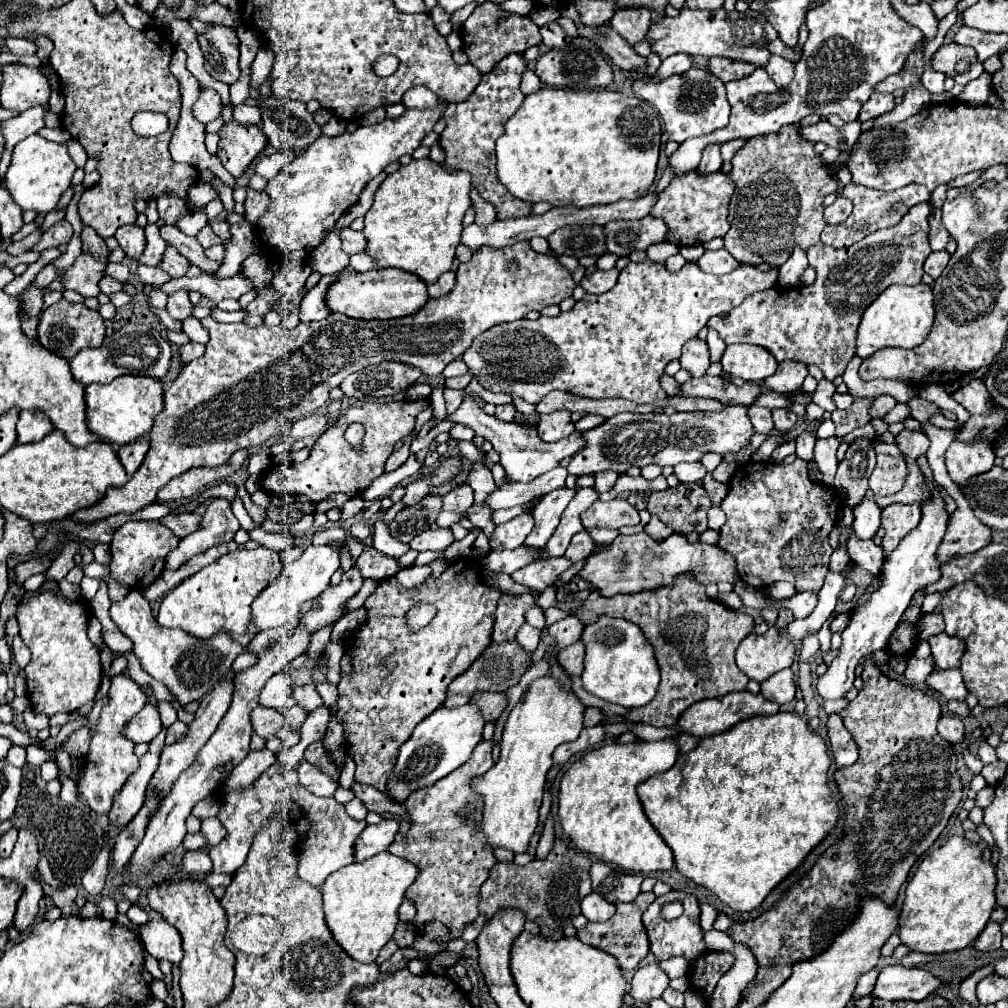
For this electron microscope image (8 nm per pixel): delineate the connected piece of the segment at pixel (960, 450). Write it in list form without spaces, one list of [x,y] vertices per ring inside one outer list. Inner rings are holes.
[[[954,439],[946,451],[946,467],[952,481],[968,487],[970,479],[990,471],[994,465],[994,451],[988,443],[960,443]]]

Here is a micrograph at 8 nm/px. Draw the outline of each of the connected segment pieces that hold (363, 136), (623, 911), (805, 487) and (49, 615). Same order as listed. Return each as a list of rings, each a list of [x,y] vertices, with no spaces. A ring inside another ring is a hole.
[[[438,97],[438,101],[440,103],[434,109],[406,109],[398,119],[386,117],[382,123],[370,127],[358,127],[352,133],[342,133],[338,137],[320,135],[308,149],[296,153],[296,157],[286,167],[282,167],[264,187],[264,191],[270,197],[270,205],[258,223],[260,241],[266,241],[268,247],[278,249],[280,253],[310,255],[326,239],[328,231],[334,229],[342,213],[358,201],[358,195],[368,185],[368,181],[374,179],[378,173],[382,173],[388,163],[398,161],[402,155],[412,155],[412,151],[420,147],[422,137],[432,133],[432,127],[442,117],[448,105],[444,97]]]
[[[640,893],[634,901],[630,903],[618,903],[616,913],[604,921],[604,923],[588,923],[586,927],[578,929],[576,937],[596,949],[602,949],[606,953],[610,953],[612,957],[616,957],[618,967],[620,969],[636,969],[638,963],[648,955],[650,951],[650,943],[646,937],[646,929],[642,925],[642,913],[648,909],[648,905],[656,899],[654,893]]]
[[[796,459],[790,465],[776,465],[770,461],[750,461],[740,465],[730,479],[728,495],[720,507],[726,513],[726,523],[720,529],[720,539],[716,547],[728,551],[736,559],[738,575],[746,585],[768,587],[776,581],[788,581],[798,591],[820,591],[828,573],[826,563],[832,555],[832,547],[828,545],[828,533],[836,525],[836,513],[842,509],[842,503],[840,499],[836,499],[834,489],[810,481],[806,473],[806,463],[802,459]],[[808,513],[814,513],[814,519],[808,519]]]
[[[42,591],[40,595],[20,601],[16,619],[20,625],[20,639],[32,651],[32,661],[26,671],[28,699],[38,713],[56,715],[72,713],[84,703],[90,703],[102,681],[100,653],[88,639],[88,601],[66,599],[58,591]]]

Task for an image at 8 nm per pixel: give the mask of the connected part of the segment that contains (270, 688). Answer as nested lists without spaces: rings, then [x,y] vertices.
[[[284,671],[276,673],[266,681],[266,685],[260,693],[260,705],[284,713],[296,705],[292,691],[294,691],[294,687],[292,687],[292,681],[286,677],[286,673]]]

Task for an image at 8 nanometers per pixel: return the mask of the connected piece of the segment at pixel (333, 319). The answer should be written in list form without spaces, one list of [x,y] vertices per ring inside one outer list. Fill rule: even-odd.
[[[520,241],[520,243],[514,243],[514,245],[502,247],[502,249],[490,249],[490,247],[486,247],[484,251],[474,253],[474,257],[472,257],[468,263],[460,263],[460,267],[456,269],[456,287],[454,287],[448,295],[444,295],[444,297],[440,297],[440,299],[428,299],[426,305],[424,305],[420,311],[416,311],[414,315],[408,315],[408,317],[400,317],[400,319],[390,319],[390,321],[360,321],[360,319],[348,319],[346,315],[340,315],[340,313],[330,313],[324,321],[316,321],[316,323],[298,323],[296,329],[286,331],[282,325],[278,325],[278,327],[260,325],[260,327],[254,327],[254,329],[252,329],[252,327],[248,327],[248,325],[244,325],[244,323],[226,325],[226,323],[214,321],[212,317],[206,317],[206,319],[202,319],[202,327],[210,333],[210,341],[206,343],[206,351],[204,351],[204,355],[202,355],[200,359],[194,359],[192,363],[188,363],[188,365],[180,371],[180,375],[176,377],[176,381],[166,389],[166,393],[164,393],[164,409],[162,409],[162,413],[156,415],[156,421],[154,421],[154,425],[152,425],[152,429],[150,429],[150,451],[148,451],[144,463],[140,465],[140,469],[130,477],[130,481],[128,481],[122,489],[108,489],[106,497],[104,497],[100,503],[96,503],[96,505],[90,507],[90,509],[78,511],[78,513],[76,513],[74,517],[70,517],[70,519],[92,523],[92,521],[96,521],[96,519],[104,519],[106,515],[116,515],[116,513],[124,513],[124,511],[138,511],[140,507],[146,507],[146,505],[154,503],[156,491],[158,491],[160,487],[164,487],[164,483],[168,483],[172,477],[176,477],[176,475],[188,471],[190,467],[218,467],[218,465],[226,463],[234,451],[238,451],[238,449],[250,449],[250,447],[258,447],[258,445],[266,443],[270,437],[278,435],[284,425],[292,423],[292,419],[308,417],[310,413],[320,411],[320,409],[328,403],[328,393],[330,393],[330,389],[332,389],[332,387],[338,387],[344,377],[348,377],[352,371],[358,371],[360,367],[376,365],[376,363],[380,363],[380,361],[400,361],[400,363],[408,363],[408,365],[418,367],[424,375],[440,375],[440,373],[444,371],[444,367],[446,367],[450,361],[458,359],[458,357],[472,345],[472,341],[474,341],[476,335],[484,333],[486,329],[490,329],[490,327],[494,327],[494,325],[498,325],[498,323],[524,319],[530,311],[542,311],[546,305],[558,305],[562,299],[566,299],[566,297],[572,295],[574,287],[576,287],[576,283],[574,283],[574,279],[572,279],[572,271],[568,271],[566,267],[562,267],[554,255],[540,255],[540,253],[536,253],[536,251],[530,247],[528,241]],[[452,325],[454,325],[454,329],[456,329],[456,333],[458,333],[458,337],[456,337],[454,341],[452,341]]]

